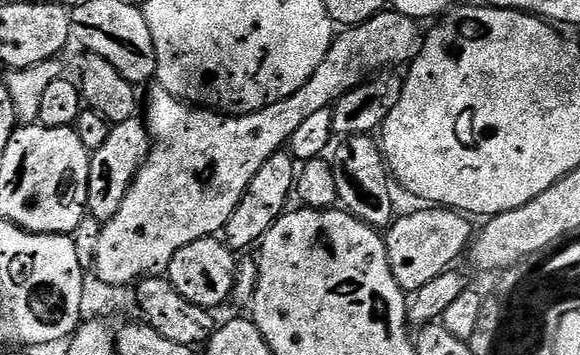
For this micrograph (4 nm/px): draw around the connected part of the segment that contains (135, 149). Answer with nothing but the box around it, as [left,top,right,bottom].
[87,118,153,222]

